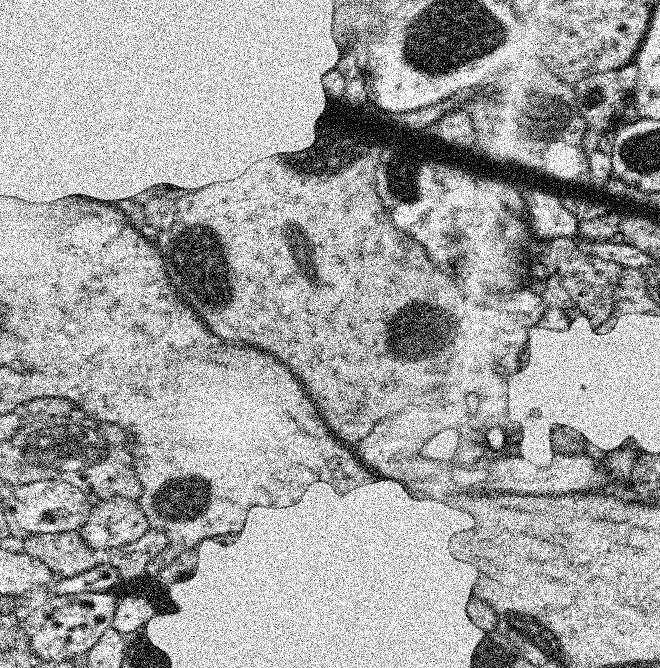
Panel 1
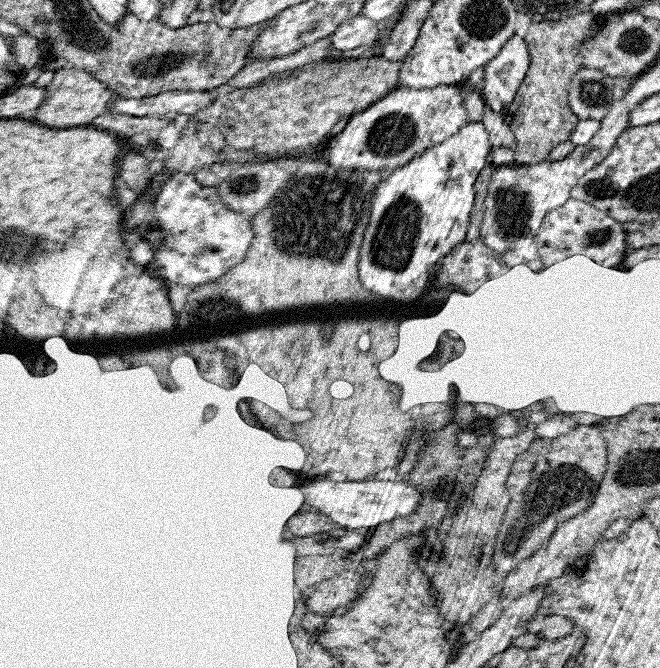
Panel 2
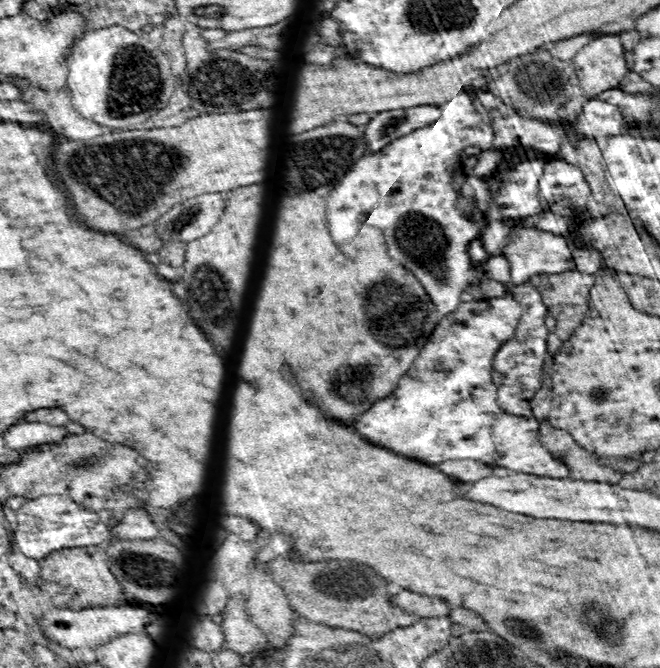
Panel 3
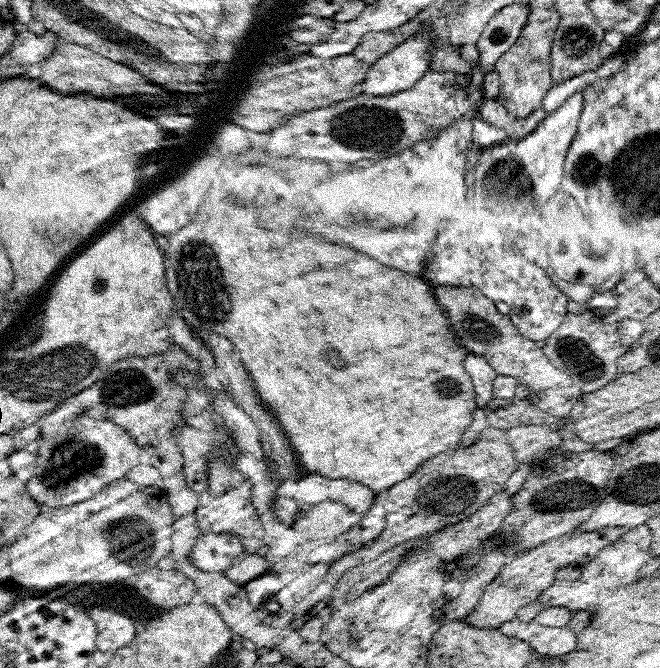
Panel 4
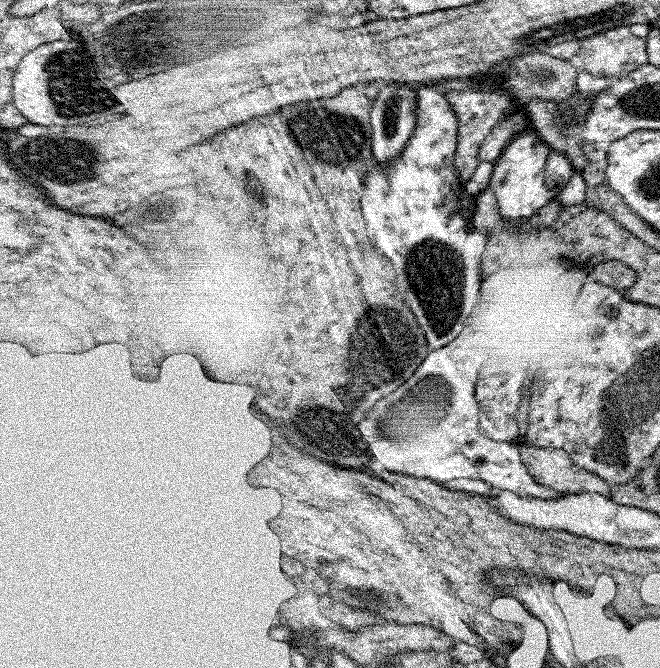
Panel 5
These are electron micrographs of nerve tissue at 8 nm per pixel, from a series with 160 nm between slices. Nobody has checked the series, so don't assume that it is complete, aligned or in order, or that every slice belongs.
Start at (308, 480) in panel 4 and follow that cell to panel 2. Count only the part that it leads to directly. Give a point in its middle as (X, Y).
(355, 505)

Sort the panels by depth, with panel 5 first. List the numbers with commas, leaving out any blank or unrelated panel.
5, 3, 1, 2, 4

